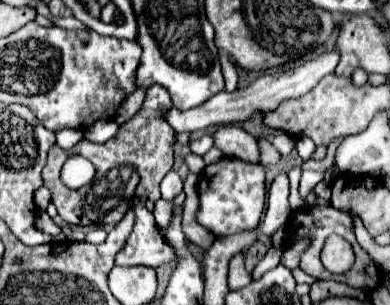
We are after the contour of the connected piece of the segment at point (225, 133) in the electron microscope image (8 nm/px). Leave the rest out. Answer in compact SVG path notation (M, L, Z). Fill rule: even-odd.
M220 126L214 134L214 146L222 150L230 158L246 160L250 164L258 164L258 144L256 138L250 136L240 126Z

